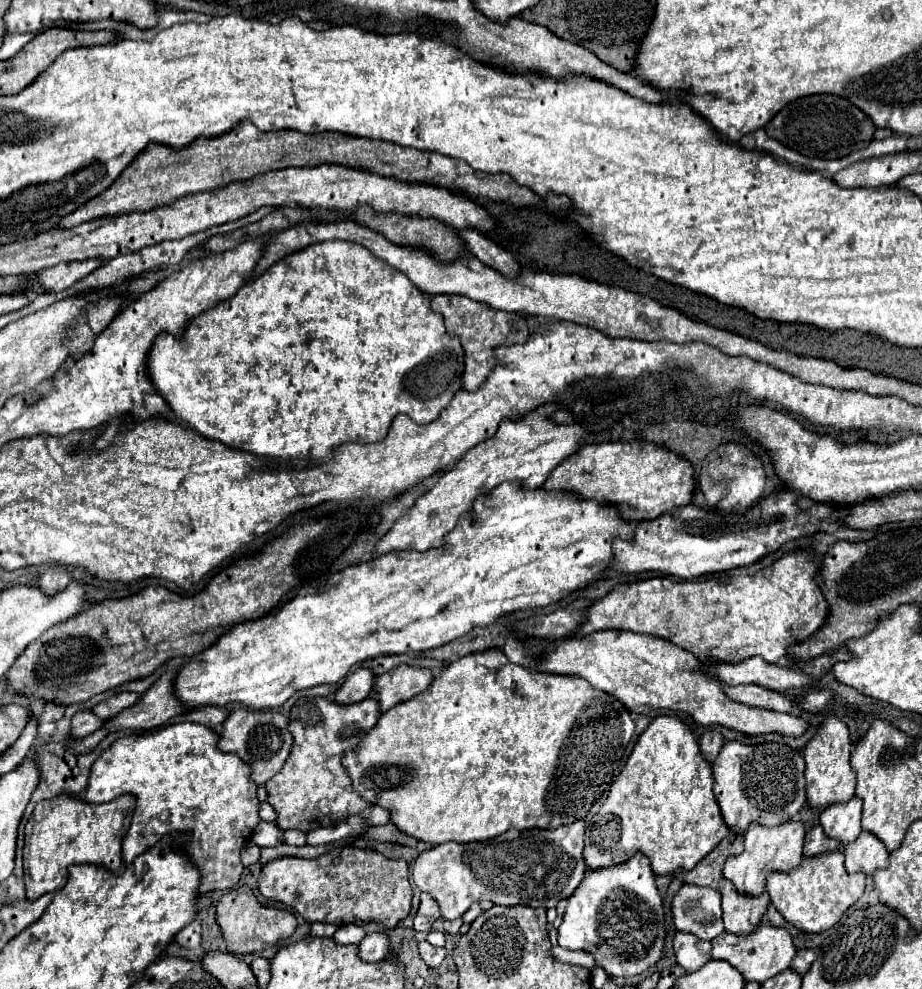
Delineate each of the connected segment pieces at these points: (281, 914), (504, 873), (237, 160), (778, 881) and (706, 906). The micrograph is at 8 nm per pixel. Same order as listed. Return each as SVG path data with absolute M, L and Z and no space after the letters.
M238 887L238 889L232 889L222 895L222 899L216 905L216 923L222 929L228 951L236 953L236 955L260 953L262 949L268 949L272 945L292 937L292 933L296 929L296 917L292 913L260 905L250 887Z
M576 821L568 827L558 827L554 831L544 829L508 829L500 837L488 839L488 841L474 841L474 843L442 843L434 845L426 851L422 851L412 867L412 879L420 891L430 893L438 905L444 919L456 919L462 917L464 911L474 901L490 899L494 905L528 905L528 907L556 907L560 899L568 899L580 881L584 879L584 861L582 861L582 849L584 849L584 831L586 823Z
M240 123L234 131L214 137L198 139L186 149L174 151L166 145L150 145L146 153L140 153L136 161L100 195L90 199L86 205L70 213L60 221L58 227L76 227L84 221L96 217L112 217L132 211L148 211L158 205L168 205L184 195L198 191L212 191L224 187L232 181L248 181L260 173L286 167L314 167L320 163L340 163L344 167L368 169L378 175L396 177L400 181L424 181L446 189L462 189L474 197L490 197L494 201L508 201L524 207L540 207L540 199L520 185L516 185L508 175L488 175L484 171L474 171L468 163L460 159L450 159L432 151L408 149L388 141L370 141L340 133L314 133L304 135L300 131L274 131L264 133L252 123Z
M834 851L820 857L804 859L792 873L770 873L766 891L780 915L800 931L820 933L834 927L850 905L864 893L864 873L850 875L844 869L844 853Z
M682 885L672 899L672 915L678 931L694 933L700 939L714 939L724 933L722 895L700 885Z

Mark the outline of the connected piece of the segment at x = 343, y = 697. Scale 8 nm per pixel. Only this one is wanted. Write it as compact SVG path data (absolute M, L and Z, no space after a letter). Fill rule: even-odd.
M356 669L354 673L350 673L346 677L346 681L342 683L342 687L334 693L334 701L338 705L348 705L348 703L358 703L370 697L372 693L372 683L374 683L374 675L370 669Z

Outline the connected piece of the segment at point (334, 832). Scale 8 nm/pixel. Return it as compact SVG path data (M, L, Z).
M356 815L344 819L344 821L338 821L330 827L318 827L318 829L312 829L310 833L306 833L306 845L324 845L324 843L332 843L332 841L338 841L346 835L352 835L352 833L360 833L364 831L368 825L358 819Z

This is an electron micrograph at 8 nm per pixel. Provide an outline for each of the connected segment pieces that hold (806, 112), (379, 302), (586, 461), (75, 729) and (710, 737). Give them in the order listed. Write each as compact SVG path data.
M810 95L786 105L766 127L768 137L782 145L818 159L838 159L864 149L876 131L874 123L850 101L838 95Z
M324 241L304 247L280 261L276 261L268 271L264 271L258 279L242 285L240 291L220 301L214 309L208 309L204 315L188 325L184 339L178 341L172 335L160 335L154 341L148 359L148 373L162 397L168 401L172 413L194 431L208 439L222 441L232 449L242 449L254 455L264 455L278 459L278 467L306 467L310 463L324 463L332 457L334 447L342 443L376 443L386 437L388 427L394 417L404 413L416 423L434 421L440 411L452 401L454 393L462 389L464 375L464 349L460 337L448 335L444 327L444 317L430 309L430 295L420 291L408 277L396 269L392 269L386 261L376 259L368 249L358 243L348 241Z
M634 439L584 445L576 455L562 461L542 487L564 489L578 493L584 499L616 505L626 519L648 521L670 513L676 507L690 505L694 499L696 479L694 467L688 459L662 445Z
M90 709L88 711L78 711L76 717L72 719L72 733L76 737L88 737L92 735L96 729L100 729L106 723L106 719L100 719L98 715L94 715Z
M706 731L700 737L700 751L702 751L702 755L708 763L714 763L714 759L718 757L718 751L720 751L722 745L724 745L724 739L716 731Z

